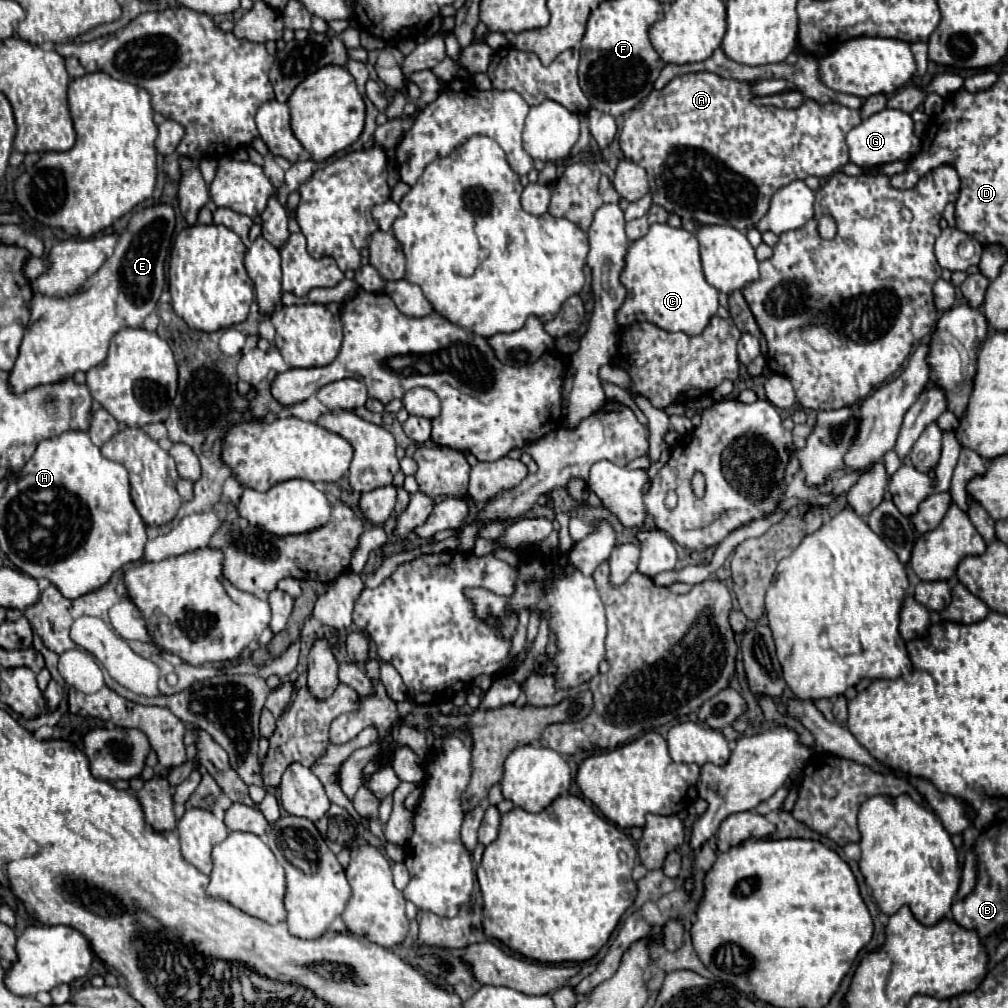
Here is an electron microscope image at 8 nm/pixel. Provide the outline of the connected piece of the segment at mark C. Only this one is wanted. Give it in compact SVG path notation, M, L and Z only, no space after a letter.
M655 223L649 227L645 237L631 243L625 261L621 281L627 287L627 299L617 313L619 327L627 327L635 321L647 321L665 331L699 335L717 313L717 289L705 281L699 259L699 243L693 233L669 227L667 223Z

